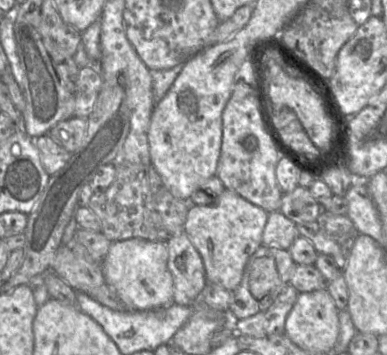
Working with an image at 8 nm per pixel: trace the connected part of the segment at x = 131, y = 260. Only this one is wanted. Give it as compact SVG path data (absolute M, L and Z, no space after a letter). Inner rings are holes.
M141 238L113 241L100 264L105 282L128 310L148 311L174 303L173 278L168 269L166 241Z

